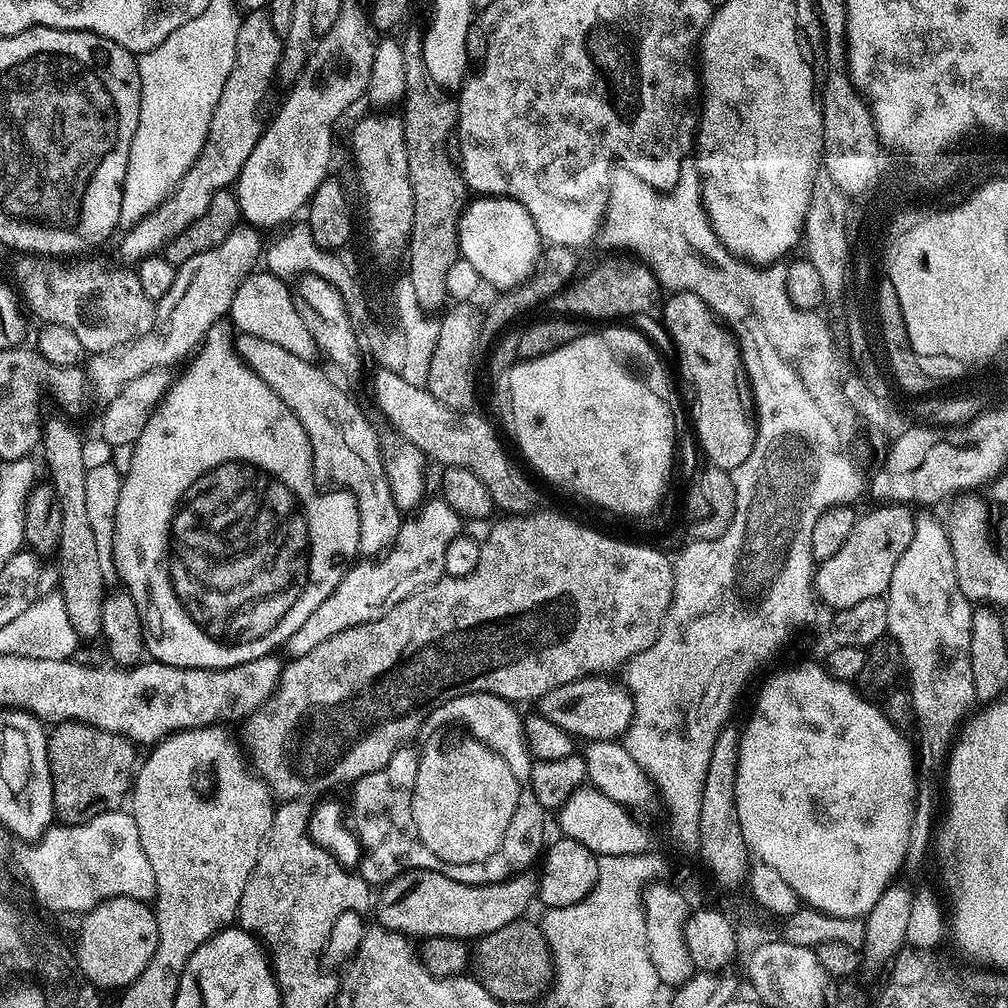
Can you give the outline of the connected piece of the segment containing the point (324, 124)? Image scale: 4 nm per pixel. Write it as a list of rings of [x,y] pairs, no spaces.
[[[345,15],[329,32],[323,33],[315,41],[308,63],[293,79],[297,80],[284,105],[273,120],[265,123],[258,146],[250,150],[250,158],[246,158],[234,185],[240,215],[251,227],[265,230],[295,221],[299,217],[296,215],[305,211],[314,190],[329,179],[332,123],[368,91],[376,44],[369,25],[364,24],[356,24],[354,17]]]

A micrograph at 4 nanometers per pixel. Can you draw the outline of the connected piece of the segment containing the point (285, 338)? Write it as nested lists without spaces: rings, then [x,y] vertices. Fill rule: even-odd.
[[[267,270],[253,271],[252,275],[236,287],[234,300],[228,311],[230,321],[237,328],[237,333],[253,336],[262,342],[274,342],[274,346],[282,346],[282,350],[297,358],[315,361],[318,349],[309,321],[296,309],[293,289],[291,292],[284,284],[287,283],[281,277]]]

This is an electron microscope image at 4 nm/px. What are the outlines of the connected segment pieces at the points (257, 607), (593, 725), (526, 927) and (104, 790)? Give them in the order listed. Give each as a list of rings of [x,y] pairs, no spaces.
[[[205,339],[202,347],[195,353],[193,362],[179,379],[175,379],[159,407],[146,422],[142,434],[138,435],[136,443],[130,448],[132,461],[128,464],[128,472],[126,468],[123,473],[116,534],[113,536],[110,556],[120,564],[144,560],[145,568],[134,569],[132,580],[148,587],[144,600],[142,596],[147,655],[153,661],[172,667],[218,669],[271,656],[280,650],[276,648],[283,649],[287,645],[294,630],[302,630],[306,618],[310,618],[310,614],[314,614],[314,610],[318,610],[318,606],[322,606],[322,602],[330,598],[338,582],[342,582],[344,573],[357,559],[360,552],[360,519],[358,502],[352,495],[320,496],[316,489],[317,477],[314,475],[312,448],[308,444],[306,430],[302,430],[302,422],[298,422],[290,406],[286,406],[286,402],[282,402],[282,398],[278,398],[278,394],[274,394],[274,390],[270,390],[270,386],[266,386],[266,382],[262,382],[258,374],[254,374],[244,365],[243,360],[236,355],[231,339]]]
[[[607,675],[583,676],[581,680],[566,682],[551,688],[542,697],[542,714],[556,726],[569,732],[574,738],[580,736],[584,742],[594,740],[616,740],[623,737],[632,725],[634,703],[632,693],[623,683],[615,684]]]
[[[521,918],[502,926],[502,930],[479,937],[475,944],[470,952],[470,968],[493,1001],[532,1006],[551,989],[554,983],[552,951],[539,923],[531,924],[528,918]]]
[[[65,721],[55,728],[49,737],[55,817],[64,824],[84,824],[102,812],[119,811],[134,779],[135,745],[124,738],[117,741],[113,733],[80,721]]]

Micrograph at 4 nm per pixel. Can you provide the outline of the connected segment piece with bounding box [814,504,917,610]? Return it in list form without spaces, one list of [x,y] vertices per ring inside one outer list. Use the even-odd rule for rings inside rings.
[[[885,504],[876,506],[873,512],[868,512],[857,519],[850,538],[842,545],[842,550],[834,554],[834,558],[819,561],[814,572],[814,592],[832,607],[832,610],[858,606],[858,602],[866,602],[866,598],[884,596],[890,586],[890,578],[894,574],[894,566],[898,566],[898,558],[906,554],[906,546],[910,546],[910,538],[914,538],[917,513],[906,504]]]

